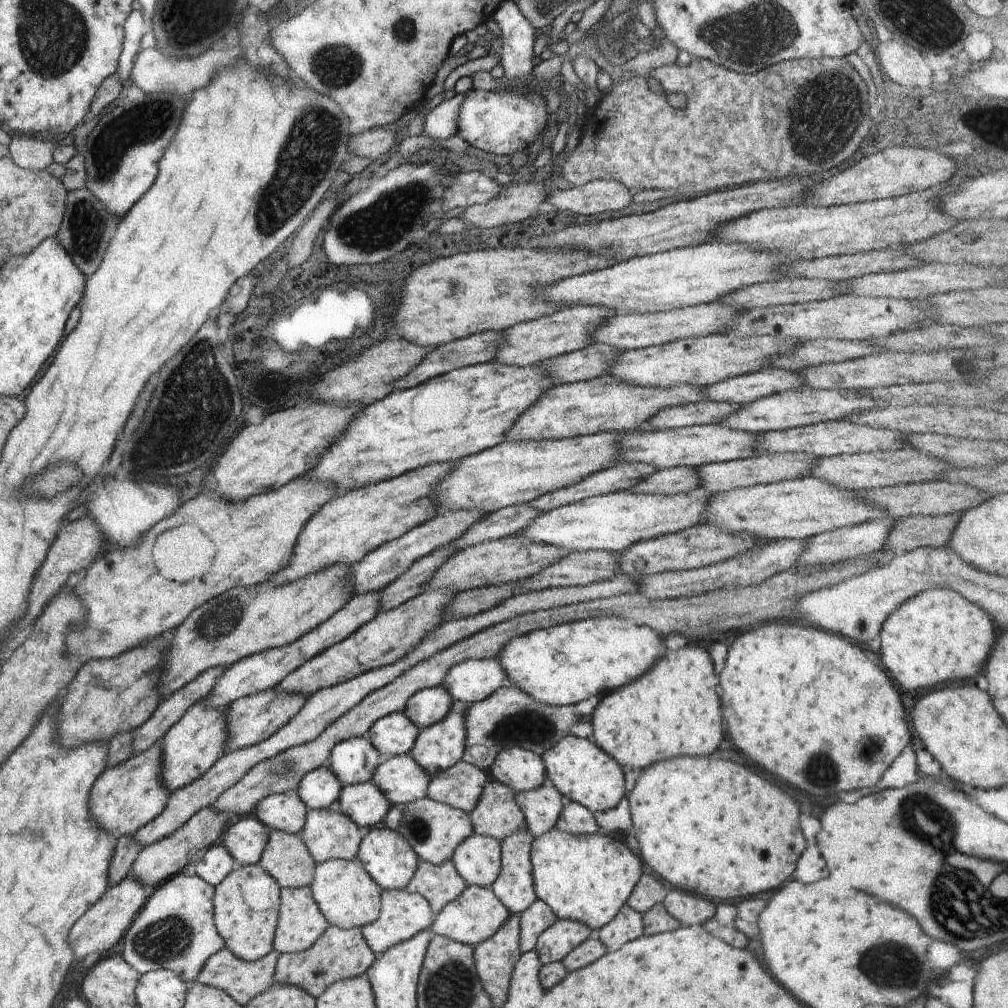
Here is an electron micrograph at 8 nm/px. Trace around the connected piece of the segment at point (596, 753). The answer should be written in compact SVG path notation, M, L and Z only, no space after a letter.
M566 734L558 744L550 746L542 755L542 764L552 786L566 801L573 801L588 808L593 813L612 810L625 796L624 771L607 752L592 739Z

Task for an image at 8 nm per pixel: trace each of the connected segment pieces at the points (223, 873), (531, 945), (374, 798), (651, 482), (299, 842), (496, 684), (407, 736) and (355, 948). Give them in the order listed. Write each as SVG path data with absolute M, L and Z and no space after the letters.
M214 846L206 849L206 852L196 862L196 876L200 876L204 882L210 886L220 884L234 866L235 858L230 856L230 852L224 846Z
M538 898L519 917L521 953L534 951L539 936L558 919L548 904Z
M374 781L343 786L335 807L358 828L382 822L392 805Z
M676 467L670 469L658 469L652 478L646 478L638 486L632 486L630 492L636 494L662 494L674 496L674 494L688 494L700 486L698 470L690 467Z
M274 829L257 863L281 888L310 887L317 866L300 835Z
M498 657L490 660L468 659L448 670L442 686L450 692L452 700L476 704L492 696L507 683L506 672Z
M399 712L377 720L364 734L364 738L372 742L379 754L390 754L393 757L410 753L420 731L414 722Z
M329 926L305 951L279 954L273 984L290 984L308 992L312 998L318 998L334 982L365 974L376 957L377 955L368 948L361 928L344 930Z

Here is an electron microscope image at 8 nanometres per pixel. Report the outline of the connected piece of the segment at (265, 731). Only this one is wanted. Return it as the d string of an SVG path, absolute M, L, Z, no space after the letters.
M275 687L231 702L228 705L228 712L226 712L226 724L228 724L227 752L246 748L270 738L272 734L280 730L282 726L286 726L302 710L302 706L306 704L308 698L310 698L310 694L304 696L300 692L296 692L296 694L294 692L278 692Z

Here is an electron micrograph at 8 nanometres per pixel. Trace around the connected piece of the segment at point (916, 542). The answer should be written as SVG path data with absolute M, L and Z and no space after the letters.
M961 512L938 516L906 516L896 518L882 550L891 554L908 554L916 548L942 548L962 516Z

